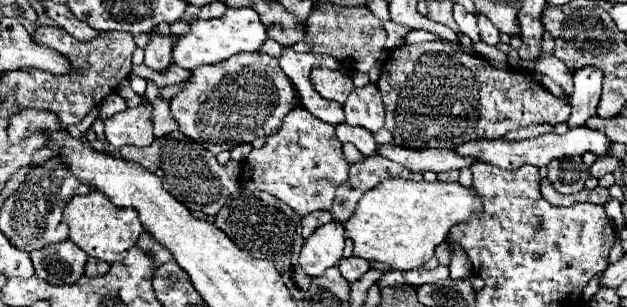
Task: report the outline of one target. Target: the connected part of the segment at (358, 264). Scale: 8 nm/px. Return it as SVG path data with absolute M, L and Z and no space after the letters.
M350 257L350 259L342 259L340 265L338 265L342 277L350 283L358 281L368 269L370 269L370 263L364 261L364 259L358 259L358 257Z

